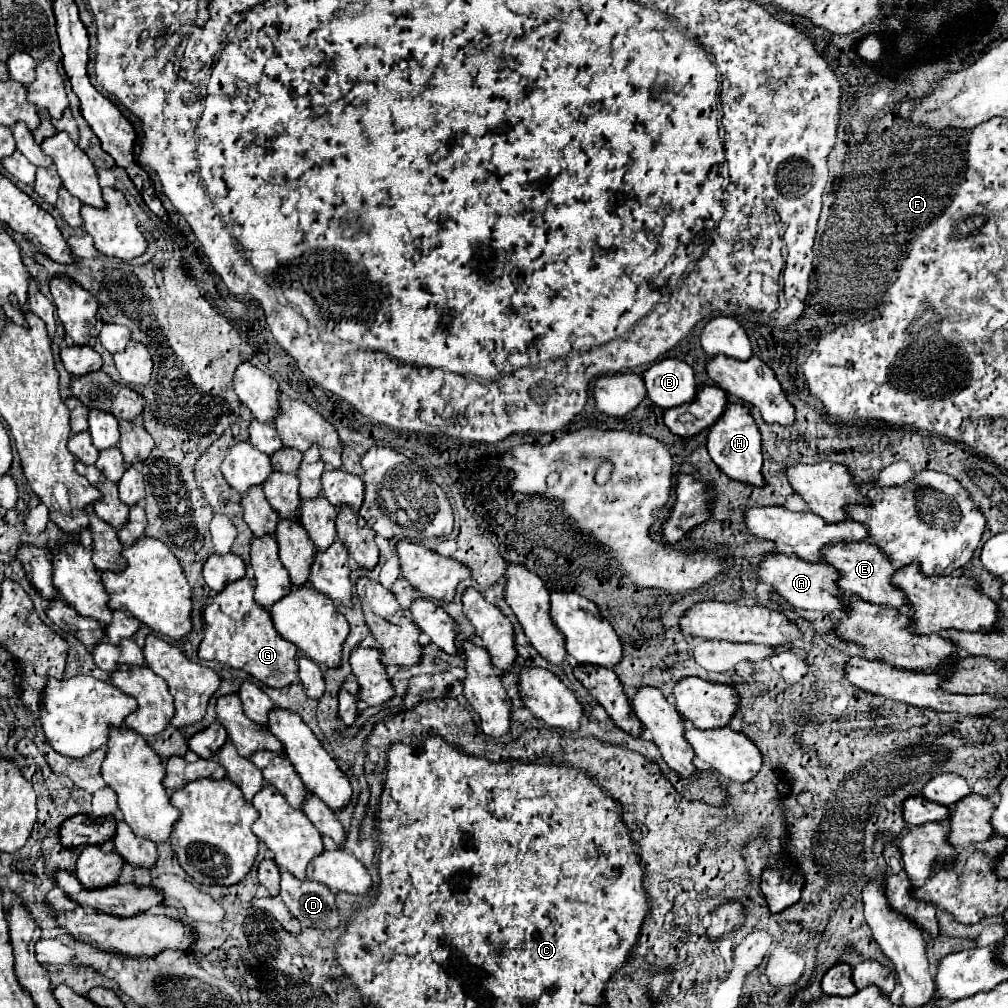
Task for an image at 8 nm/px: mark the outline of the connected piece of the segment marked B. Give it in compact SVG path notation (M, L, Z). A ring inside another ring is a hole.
M678 358L656 362L642 374L642 380L646 396L660 408L674 408L694 400L696 396L694 372Z

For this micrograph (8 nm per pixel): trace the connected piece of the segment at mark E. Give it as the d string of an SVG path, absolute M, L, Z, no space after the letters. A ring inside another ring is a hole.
M870 542L830 544L822 550L822 554L826 562L832 564L842 574L838 584L844 594L856 594L862 600L868 600L870 604L882 604L882 606L892 606L892 608L900 608L908 604L908 598L904 596L904 592L892 584L892 576L896 568L892 566L890 558L878 546Z

